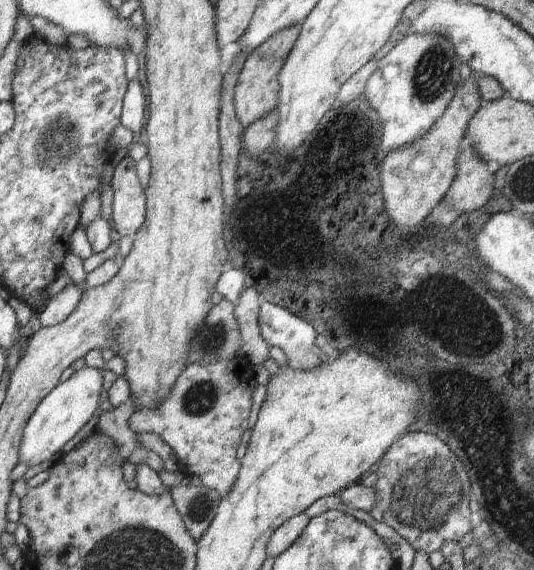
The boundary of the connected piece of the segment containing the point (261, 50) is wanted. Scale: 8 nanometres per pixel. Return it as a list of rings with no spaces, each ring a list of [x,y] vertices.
[[[292,24],[286,29],[277,31],[247,55],[233,91],[235,112],[243,129],[255,122],[261,115],[277,107],[280,91],[279,73],[297,40],[301,26],[301,24]]]

